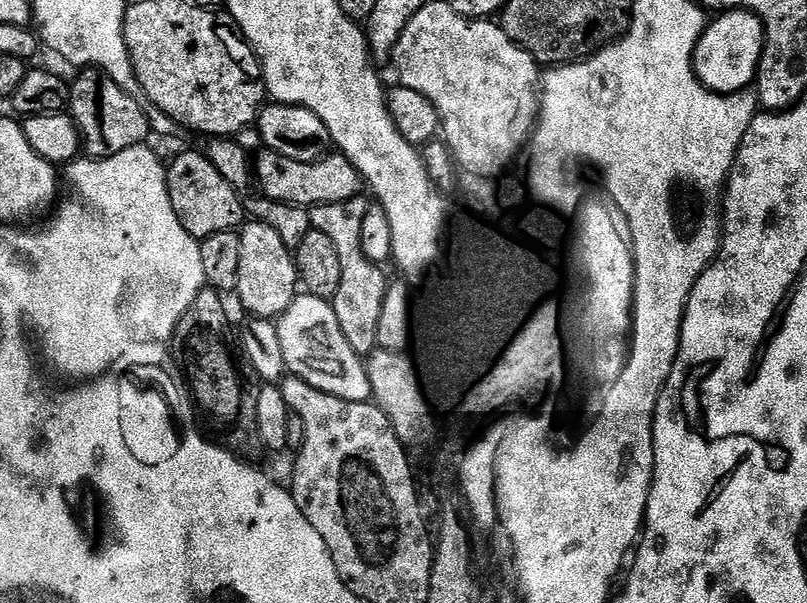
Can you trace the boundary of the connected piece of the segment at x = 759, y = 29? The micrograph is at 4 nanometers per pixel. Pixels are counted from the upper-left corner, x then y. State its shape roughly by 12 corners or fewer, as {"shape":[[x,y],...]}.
{"shape":[[729,9],[692,56],[716,93],[751,87],[764,49],[761,20]]}

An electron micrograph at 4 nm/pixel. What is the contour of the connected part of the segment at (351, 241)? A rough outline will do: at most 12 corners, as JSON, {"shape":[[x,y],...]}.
{"shape":[[363,195],[311,209],[312,228],[338,254],[330,303],[356,355],[377,351],[390,287],[363,256]]}

